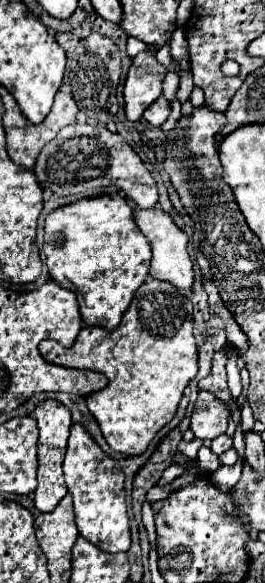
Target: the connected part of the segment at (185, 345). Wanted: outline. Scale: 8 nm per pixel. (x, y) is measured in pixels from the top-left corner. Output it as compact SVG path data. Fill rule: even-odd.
M158 279L146 281L134 295L128 311L124 313L124 319L118 329L106 331L100 327L84 327L80 335L76 337L76 343L72 347L62 347L56 341L44 339L38 349L42 357L60 367L76 367L76 369L94 369L108 377L108 387L90 393L86 397L88 409L94 415L94 419L100 425L100 431L106 439L106 443L124 455L140 455L148 449L154 435L174 419L182 393L192 377L198 373L198 349L196 339L192 335L194 319L192 319L192 303L186 295L182 295L174 285Z

